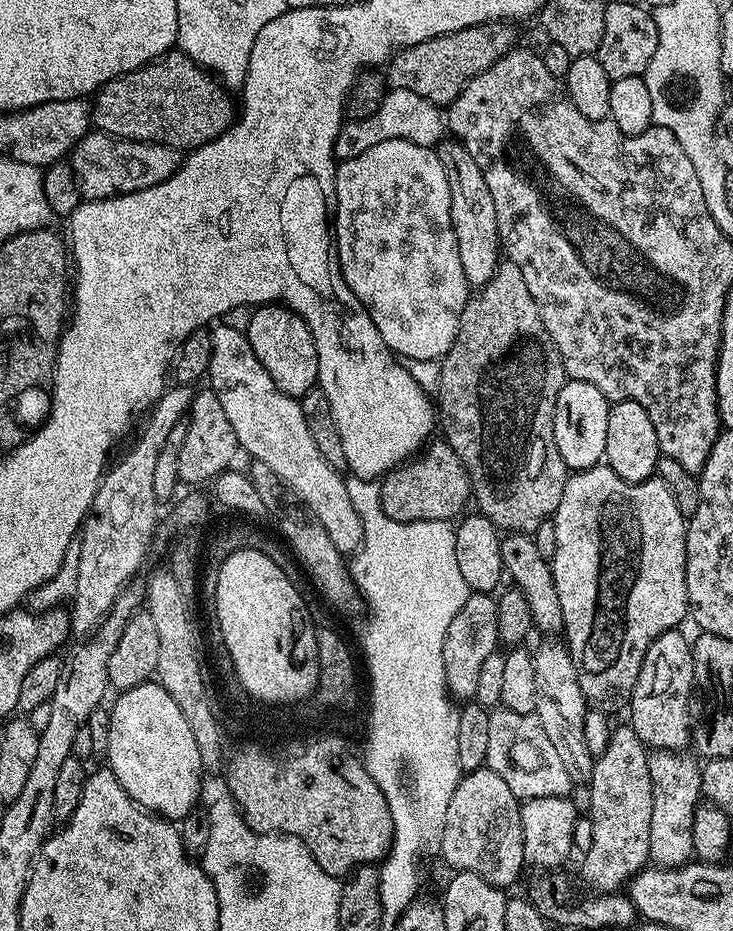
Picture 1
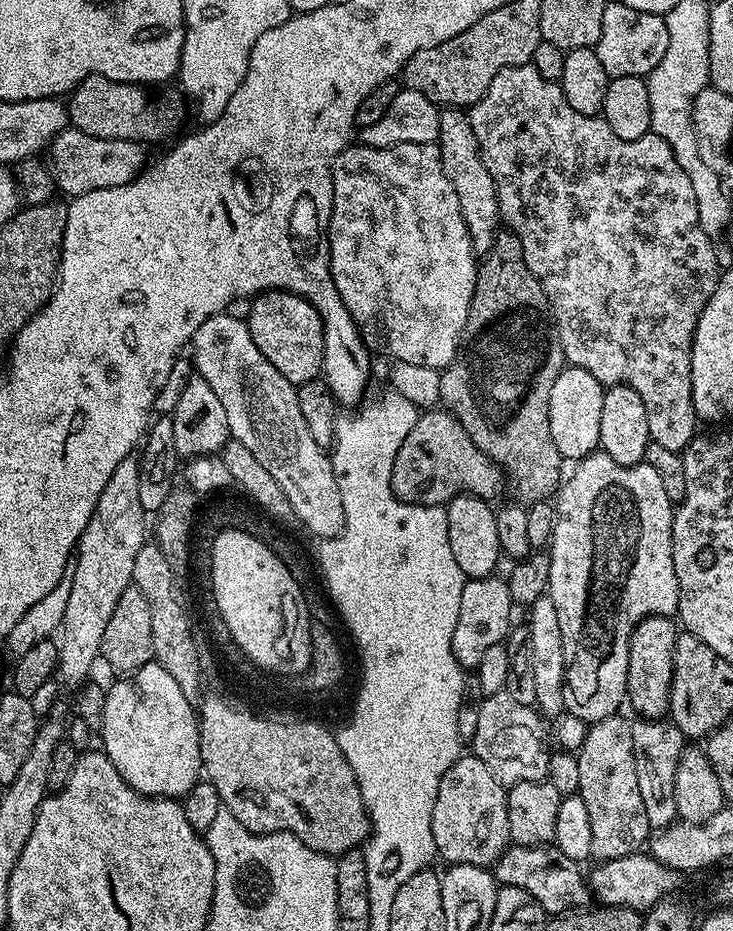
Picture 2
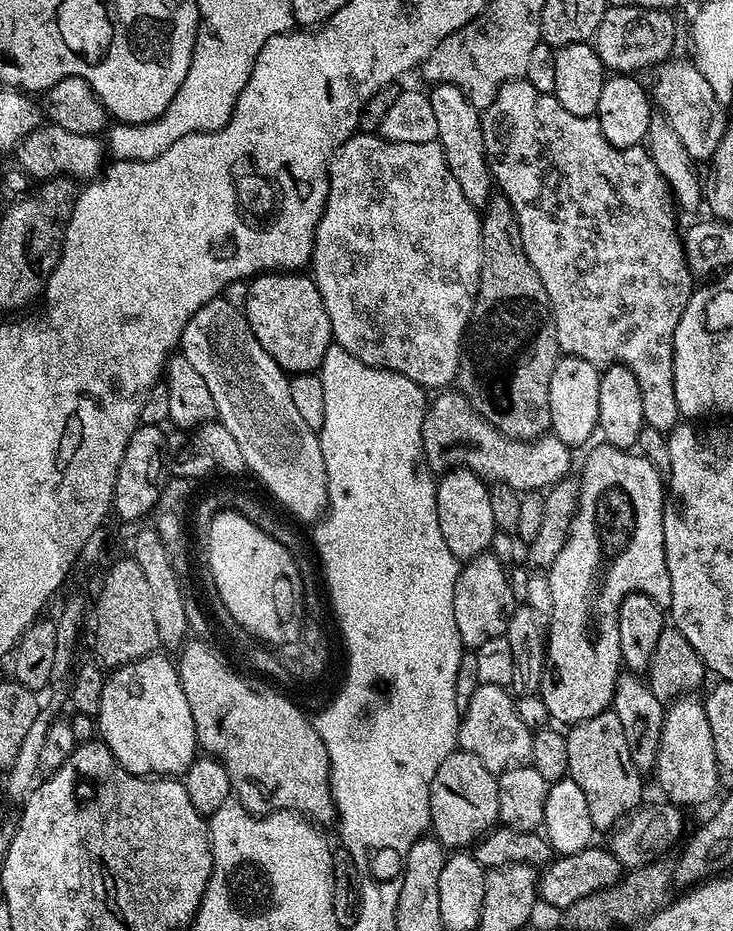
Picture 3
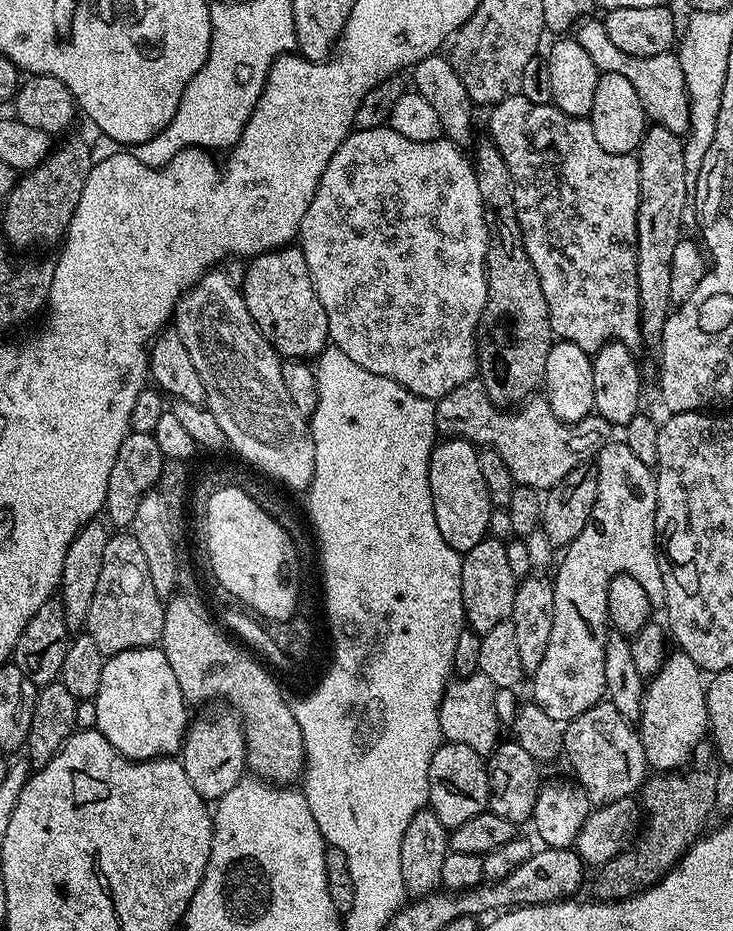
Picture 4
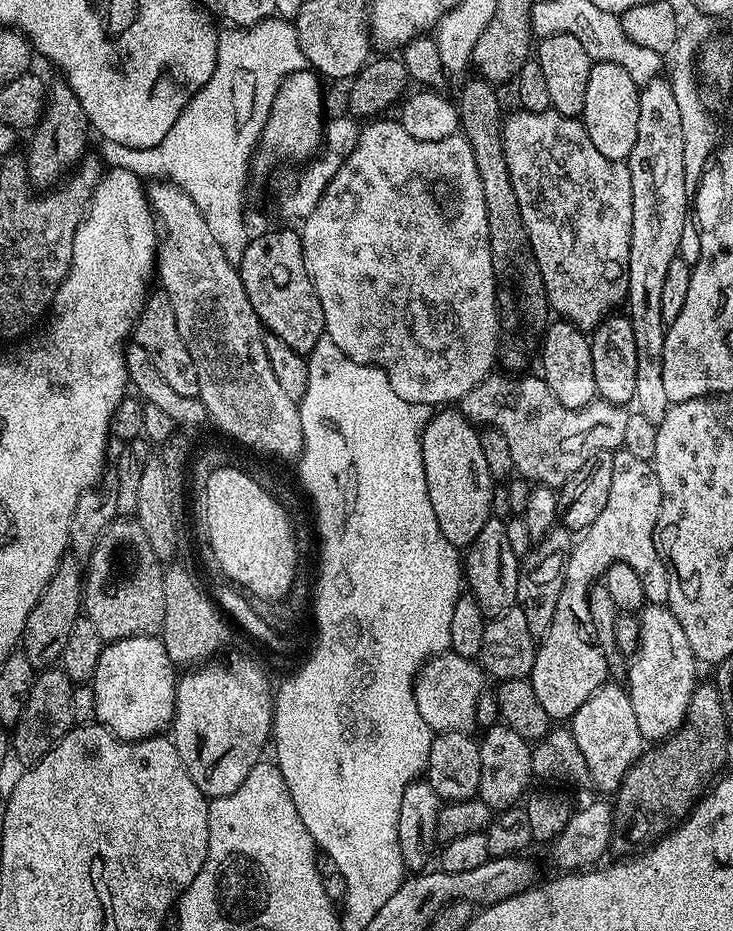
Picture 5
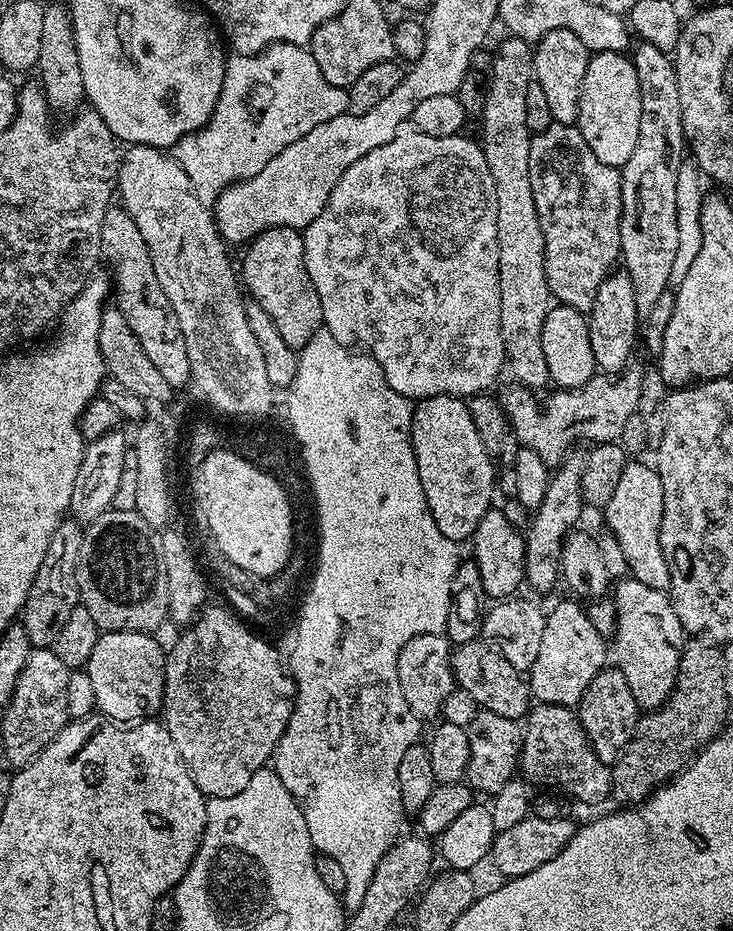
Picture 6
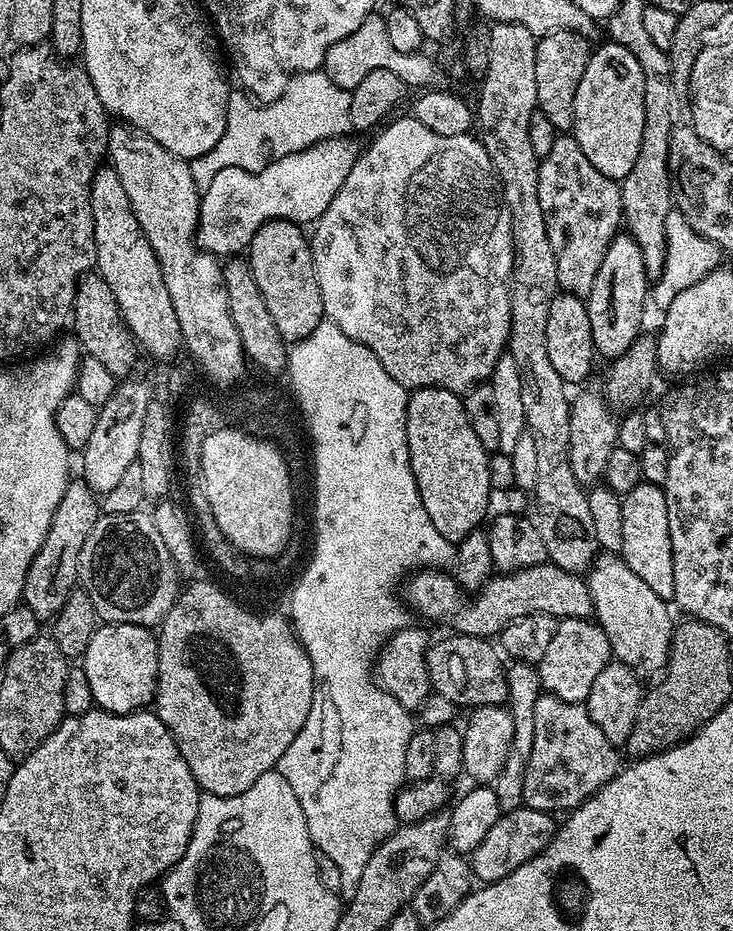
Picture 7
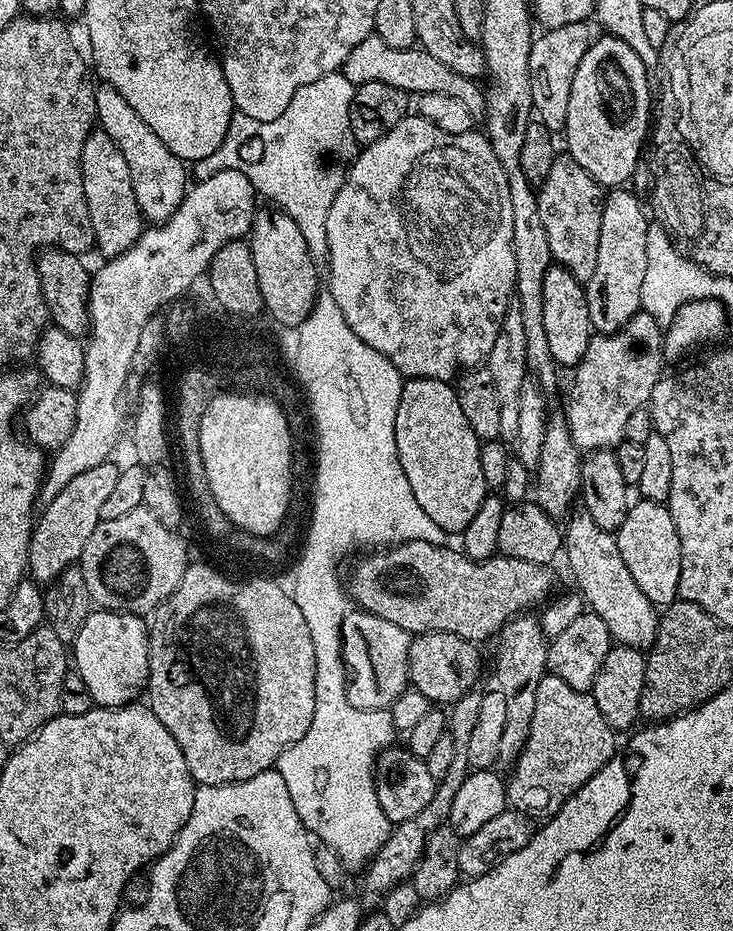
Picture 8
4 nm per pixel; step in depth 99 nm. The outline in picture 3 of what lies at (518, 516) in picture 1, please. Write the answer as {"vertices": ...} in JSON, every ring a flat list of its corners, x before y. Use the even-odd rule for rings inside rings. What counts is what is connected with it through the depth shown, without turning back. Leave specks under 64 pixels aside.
{"vertices":[[499,194,489,196,480,217,480,237,482,258,478,294,472,307,472,319,454,384,478,415,504,436,509,436,511,440,534,440,545,435,552,427,550,374,554,374,554,366,562,355,556,337,556,324,552,320,552,307,548,305,546,286,542,286,538,270,534,270,534,266,530,266,530,258,526,258,522,230,506,197]]}

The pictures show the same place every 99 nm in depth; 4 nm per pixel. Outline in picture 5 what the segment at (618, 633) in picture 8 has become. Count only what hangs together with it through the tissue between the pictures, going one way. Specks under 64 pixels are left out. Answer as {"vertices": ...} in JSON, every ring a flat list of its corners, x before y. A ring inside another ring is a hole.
{"vertices":[[648,604,641,608,638,621,640,641,626,664,626,687,642,738,646,742,659,742,684,726,686,710,698,683,698,661,678,618,665,605]]}

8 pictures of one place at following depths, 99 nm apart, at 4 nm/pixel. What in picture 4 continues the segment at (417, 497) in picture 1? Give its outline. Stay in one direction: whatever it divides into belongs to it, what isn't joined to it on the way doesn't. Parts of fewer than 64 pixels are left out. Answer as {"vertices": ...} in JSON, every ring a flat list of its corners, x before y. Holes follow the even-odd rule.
{"vertices":[[478,378,454,386,450,394,435,401,435,406,436,426,445,437,496,449,516,483,537,490,547,490,562,482,570,470,591,461,613,439,614,425,606,422,606,418,593,414,576,424,567,424,557,418,547,399,540,394,525,400,518,410,498,408]]}

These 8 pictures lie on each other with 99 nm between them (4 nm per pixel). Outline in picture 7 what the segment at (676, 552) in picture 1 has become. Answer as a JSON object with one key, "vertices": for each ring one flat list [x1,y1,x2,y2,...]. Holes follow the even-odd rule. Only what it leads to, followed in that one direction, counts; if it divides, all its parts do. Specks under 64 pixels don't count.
{"vertices":[[641,482,623,493,622,506,622,559,665,602,674,594,674,554,670,550,670,518,666,510,664,489,658,484],[591,619,560,620,550,647,546,649,546,654,542,654,538,665,540,687,547,695,557,696,566,702,578,704,587,701,590,686,594,686,594,678,602,674,604,667,610,663,611,656,612,647,599,624]]}

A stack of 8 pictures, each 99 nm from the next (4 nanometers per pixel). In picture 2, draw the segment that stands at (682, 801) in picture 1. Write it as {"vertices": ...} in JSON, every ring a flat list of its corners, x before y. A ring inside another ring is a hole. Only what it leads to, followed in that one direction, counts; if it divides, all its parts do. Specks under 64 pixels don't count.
{"vertices":[[636,718,631,721,634,734,634,771,638,774,638,791,642,793,642,806,646,806,648,827,652,830,667,828,677,819,674,804,674,774,678,774,678,762,686,747,686,738,682,730,664,718]]}

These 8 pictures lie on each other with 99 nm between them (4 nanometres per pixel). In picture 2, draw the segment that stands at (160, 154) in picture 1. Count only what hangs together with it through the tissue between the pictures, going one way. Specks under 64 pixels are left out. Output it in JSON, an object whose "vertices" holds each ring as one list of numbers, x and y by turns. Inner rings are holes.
{"vertices":[[74,127,63,128,52,140,46,160,52,170,57,189,68,198,90,194,90,190,106,190,110,186,129,184,146,167,145,149,135,140,107,140,82,134]]}

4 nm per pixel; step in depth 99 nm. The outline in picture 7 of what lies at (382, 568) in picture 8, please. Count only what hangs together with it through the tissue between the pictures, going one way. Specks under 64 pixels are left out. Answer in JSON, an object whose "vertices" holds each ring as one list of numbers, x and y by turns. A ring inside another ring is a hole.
{"vertices":[[551,562,517,572,493,575,479,592,469,596,462,591,455,576,438,568,425,568,407,577,402,596,415,615,417,612,436,624,449,624,452,627,449,629,461,636,499,637,507,624,526,614,550,614,560,620,586,620,593,615,592,599,585,577,562,570]]}

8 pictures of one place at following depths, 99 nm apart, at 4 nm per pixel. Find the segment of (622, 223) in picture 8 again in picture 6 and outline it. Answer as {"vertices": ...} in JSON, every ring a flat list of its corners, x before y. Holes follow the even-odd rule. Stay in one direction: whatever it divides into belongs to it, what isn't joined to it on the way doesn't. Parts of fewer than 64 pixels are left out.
{"vertices":[[613,271,604,280,604,285,594,298,594,306,587,313,590,330,590,350,594,350,597,369,604,374,619,374,629,367,632,351,638,344,638,329,642,317,638,314,638,306,634,302,634,286,627,272]]}

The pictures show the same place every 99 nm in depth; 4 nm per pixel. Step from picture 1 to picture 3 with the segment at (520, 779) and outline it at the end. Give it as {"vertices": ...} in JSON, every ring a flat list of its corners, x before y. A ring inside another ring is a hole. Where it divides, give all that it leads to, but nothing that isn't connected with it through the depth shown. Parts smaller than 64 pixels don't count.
{"vertices":[[477,683,470,704,462,709,460,718,458,744,463,751,474,754,486,770,499,774,531,761,532,734,533,729,528,728,516,713,516,700,508,688]]}

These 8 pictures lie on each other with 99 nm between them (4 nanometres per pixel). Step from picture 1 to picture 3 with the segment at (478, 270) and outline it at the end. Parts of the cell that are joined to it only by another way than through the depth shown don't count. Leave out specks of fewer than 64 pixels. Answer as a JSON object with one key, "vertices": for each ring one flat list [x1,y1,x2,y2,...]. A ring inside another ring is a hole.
{"vertices":[[433,84,428,92,430,106,434,110,434,119,438,122,436,140,442,146,446,166,450,166,450,174,462,186,462,194,466,194,466,202,470,202,478,210,488,203,494,192,492,172,488,169,488,160,484,156,482,142,481,109,476,108,464,94,453,84]]}

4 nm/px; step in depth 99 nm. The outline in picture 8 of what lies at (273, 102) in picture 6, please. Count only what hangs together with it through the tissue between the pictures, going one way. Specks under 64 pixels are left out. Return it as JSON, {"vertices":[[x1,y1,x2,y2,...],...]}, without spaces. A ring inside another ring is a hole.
{"vertices":[[343,71,331,72,318,82,310,82,310,86,302,86,290,98,290,106,274,118,274,122,258,122,254,118,246,118,246,114,233,111,232,121,226,130,226,138,214,154,195,161,194,168,196,180,205,180,223,168,238,170,250,178,256,187,257,193,264,196,265,201,271,202,275,207,286,211,294,222,298,222,298,230,302,230,302,238,306,238,306,246,310,254,317,260,323,261,328,255,326,246,326,214,330,210,330,202,338,194,344,181,344,174,349,164,356,158,358,145,354,134,350,130,350,102,354,98,357,85,344,76]]}

